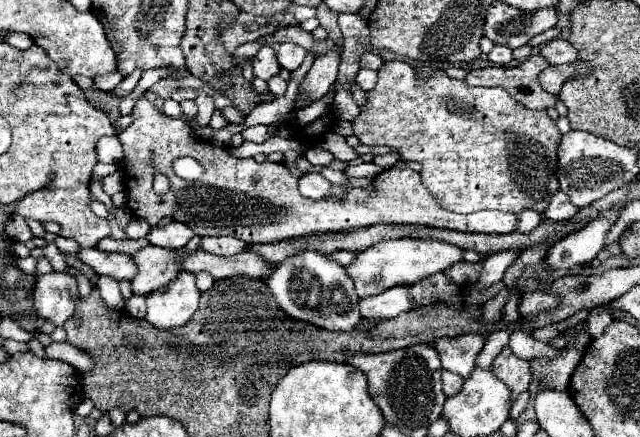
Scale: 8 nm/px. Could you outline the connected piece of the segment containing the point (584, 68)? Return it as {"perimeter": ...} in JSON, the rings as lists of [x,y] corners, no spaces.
{"perimeter":[[[574,62],[574,64],[562,64],[562,66],[550,66],[540,74],[540,82],[544,90],[550,90],[550,94],[558,94],[562,86],[578,76],[590,76],[592,66],[588,62]]]}

